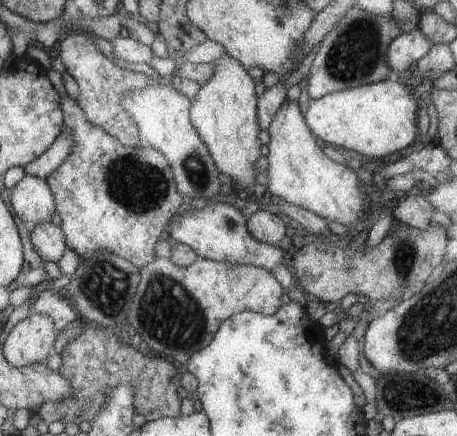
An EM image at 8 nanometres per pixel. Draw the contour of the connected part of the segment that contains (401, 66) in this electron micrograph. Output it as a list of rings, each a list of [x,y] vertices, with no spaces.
[[[419,29],[407,34],[398,34],[388,43],[385,60],[389,70],[402,72],[412,69],[415,62],[431,47]]]

